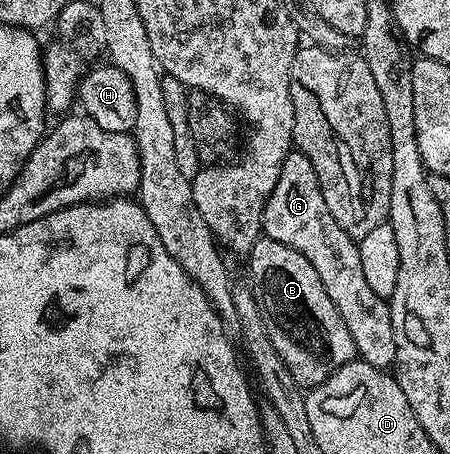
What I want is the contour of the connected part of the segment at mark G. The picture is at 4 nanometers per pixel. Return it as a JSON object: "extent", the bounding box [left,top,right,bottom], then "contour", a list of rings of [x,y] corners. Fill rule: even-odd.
{"extent":[261,152,395,368],"contour":[[[290,152],[281,165],[281,175],[275,188],[269,193],[267,204],[263,208],[261,229],[264,237],[279,240],[279,244],[287,244],[287,248],[295,248],[295,252],[303,252],[307,260],[311,260],[311,268],[319,272],[319,280],[323,280],[323,288],[327,288],[327,296],[331,296],[331,304],[339,308],[339,316],[343,316],[343,324],[347,324],[347,332],[351,332],[351,340],[355,340],[357,358],[360,361],[382,368],[392,367],[395,363],[395,332],[391,332],[391,312],[386,299],[375,296],[374,290],[367,284],[363,276],[363,263],[359,260],[358,239],[347,236],[343,228],[331,216],[327,209],[327,200],[323,200],[323,192],[319,188],[319,180],[315,176],[315,168],[311,168],[311,160],[300,152]]]}

